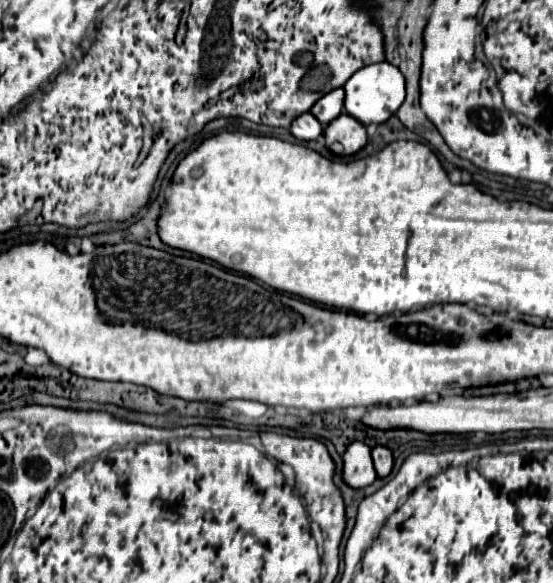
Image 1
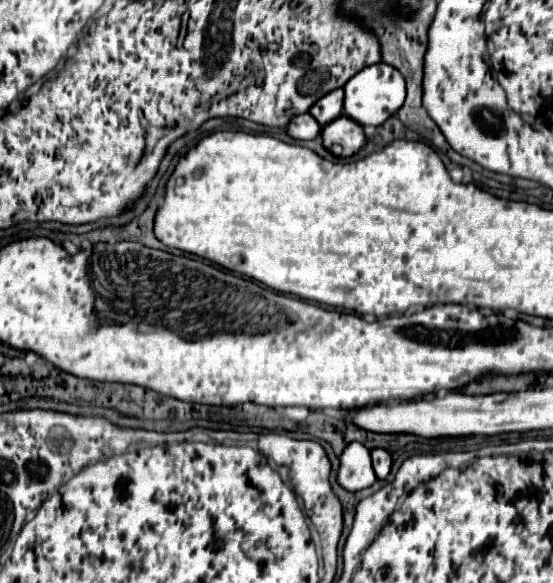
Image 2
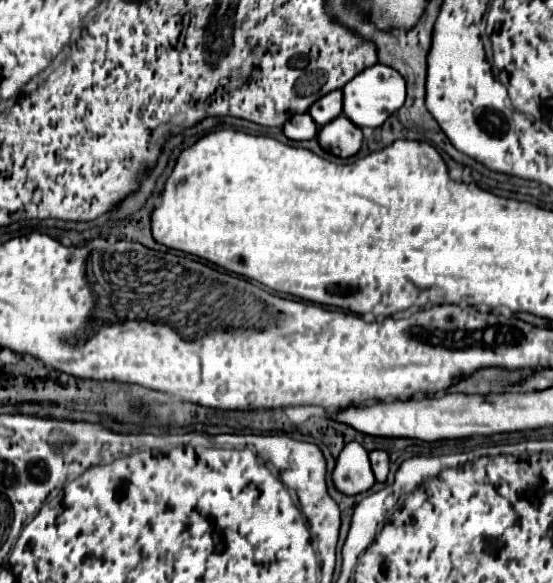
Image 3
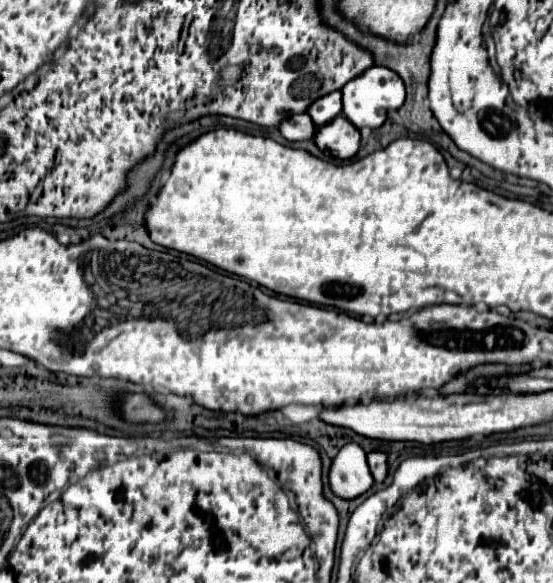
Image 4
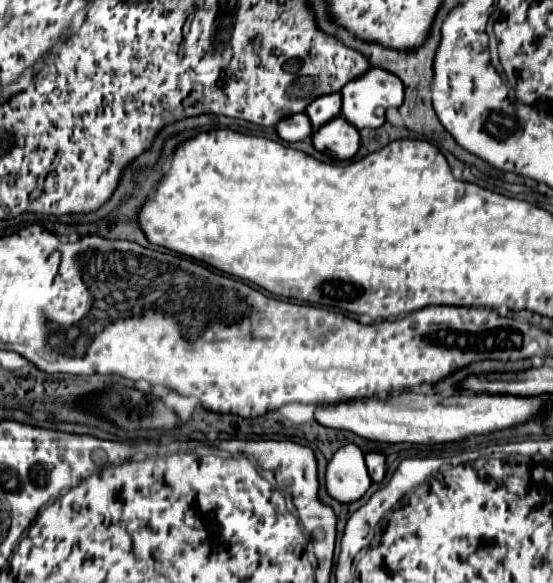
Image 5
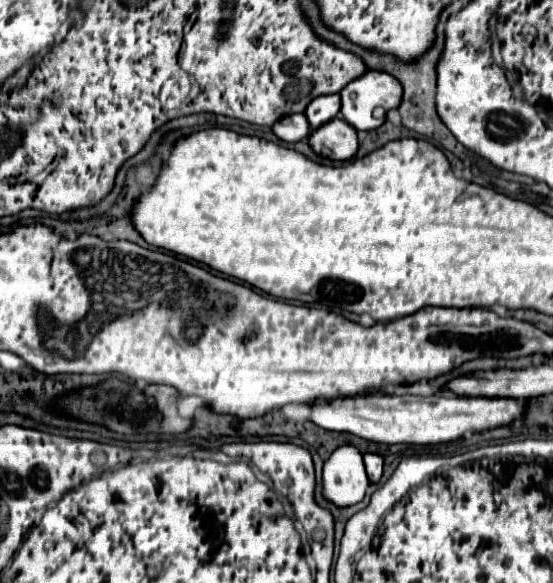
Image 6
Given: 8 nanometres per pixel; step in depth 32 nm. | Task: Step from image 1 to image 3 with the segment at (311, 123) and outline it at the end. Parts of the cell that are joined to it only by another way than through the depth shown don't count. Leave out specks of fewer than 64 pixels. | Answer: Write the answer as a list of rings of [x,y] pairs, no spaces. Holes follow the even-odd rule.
[[[300,114],[292,116],[292,120],[282,126],[282,132],[290,140],[312,140],[318,134],[318,126],[310,114]]]

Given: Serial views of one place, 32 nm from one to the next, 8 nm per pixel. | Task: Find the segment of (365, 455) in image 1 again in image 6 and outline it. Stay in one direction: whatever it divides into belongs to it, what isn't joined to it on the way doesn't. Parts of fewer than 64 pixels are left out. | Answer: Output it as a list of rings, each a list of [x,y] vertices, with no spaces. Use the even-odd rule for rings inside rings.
[[[346,444],[336,448],[322,468],[322,496],[338,508],[354,506],[364,500],[368,488],[362,454]]]

